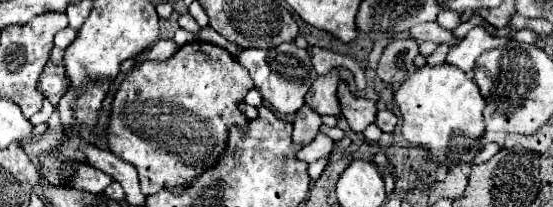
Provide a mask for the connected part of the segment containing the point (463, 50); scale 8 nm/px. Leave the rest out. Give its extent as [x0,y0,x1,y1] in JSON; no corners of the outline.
[446,26,509,72]

